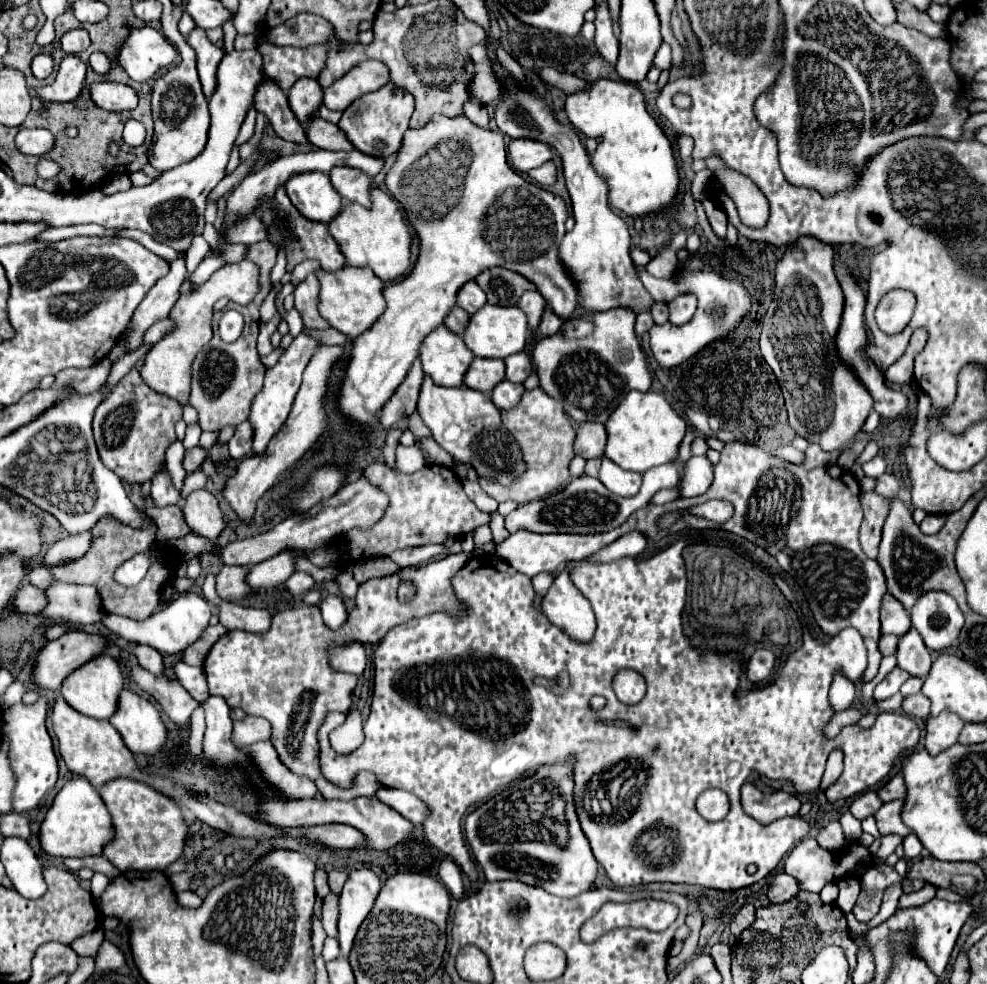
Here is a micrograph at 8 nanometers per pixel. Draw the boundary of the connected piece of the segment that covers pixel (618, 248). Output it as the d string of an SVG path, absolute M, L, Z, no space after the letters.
M507 78L505 82L507 90L503 94L503 100L495 108L495 122L499 130L509 138L533 138L553 144L563 162L563 176L571 196L575 226L571 232L565 234L559 246L559 260L561 264L565 264L577 288L579 304L589 312L609 310L617 306L629 306L635 312L649 308L653 304L653 298L641 284L637 268L629 256L631 238L627 224L609 208L605 180L597 176L595 170L591 168L591 160L585 146L581 144L571 126L561 126L553 118L549 106L539 96L513 88L511 84L513 80Z

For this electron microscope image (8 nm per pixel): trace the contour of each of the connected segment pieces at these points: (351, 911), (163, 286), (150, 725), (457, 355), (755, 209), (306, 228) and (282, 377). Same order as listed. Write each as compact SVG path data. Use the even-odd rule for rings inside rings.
M361 868L361 870L349 872L343 892L339 894L339 936L337 940L341 944L341 956L349 956L353 938L359 926L363 924L363 920L369 916L379 892L381 892L381 880L373 870Z
M173 260L171 262L171 272L163 276L151 292L145 296L145 300L137 306L127 332L129 332L129 352L135 352L143 344L143 336L149 326L155 322L163 320L169 316L169 310L179 298L179 286L185 280L187 270L185 270L185 260Z
M121 692L117 712L109 718L109 722L117 728L125 746L135 754L151 756L159 752L165 742L167 730L159 710L137 692Z
M443 324L425 336L419 348L419 360L439 386L461 386L465 368L473 360L473 352L465 346L463 338L449 332Z
M717 156L705 158L705 164L721 184L723 192L737 204L741 222L751 228L765 226L769 218L769 204L767 198L759 192L759 188L747 176L725 168L725 164L717 160Z
M283 186L273 194L273 200L265 200L265 204L261 204L261 208L257 208L255 214L259 214L259 216L263 214L263 224L267 226L267 232L269 232L275 248L285 250L287 272L293 272L293 268L303 260L317 260L317 262L321 262L321 268L327 268L327 270L337 270L345 264L345 256L341 254L337 242L327 232L327 224L317 224L313 220L311 222L305 220L297 212L297 208L293 208Z
M299 334L291 346L281 354L279 362L273 366L273 368L267 368L265 372L265 382L263 382L263 390L253 398L251 402L251 412L249 412L249 424L253 428L253 446L251 450L255 454L261 454L265 452L269 440L281 430L281 426L285 424L289 412L291 412L291 406L293 406L293 400L295 400L295 394L299 392L299 386L301 386L301 376L303 376L303 370L309 362L309 358L313 356L313 352L317 350L319 342L305 336L305 334Z

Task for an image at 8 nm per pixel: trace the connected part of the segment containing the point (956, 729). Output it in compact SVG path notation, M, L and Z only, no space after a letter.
M941 712L939 716L927 718L925 748L933 754L949 748L951 744L957 742L963 724L965 722L959 716L953 716L951 712Z

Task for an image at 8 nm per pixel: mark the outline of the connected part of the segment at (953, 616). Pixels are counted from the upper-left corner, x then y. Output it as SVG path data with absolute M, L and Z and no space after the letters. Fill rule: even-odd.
M925 592L911 608L913 628L933 652L949 648L963 628L963 612L947 592Z

